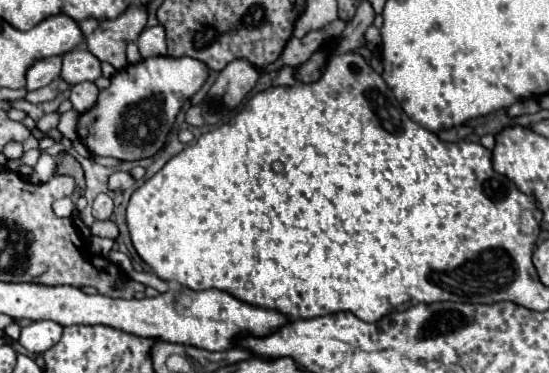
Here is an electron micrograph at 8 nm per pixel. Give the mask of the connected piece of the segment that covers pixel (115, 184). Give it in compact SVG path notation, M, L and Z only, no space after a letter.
M117 171L117 173L113 173L113 175L109 177L109 189L111 189L111 191L129 189L129 187L133 187L133 183L135 183L135 179L133 179L129 173L125 173L125 171Z

